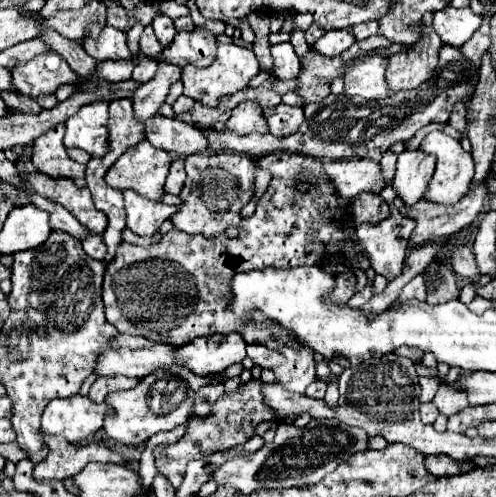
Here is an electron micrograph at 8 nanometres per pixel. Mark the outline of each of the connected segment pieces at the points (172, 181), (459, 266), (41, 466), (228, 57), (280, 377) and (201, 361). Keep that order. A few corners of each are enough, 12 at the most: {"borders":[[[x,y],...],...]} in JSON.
{"borders":[[[176,159],[168,173],[164,191],[178,195],[186,171],[184,161]],[[468,247],[452,253],[452,269],[464,279],[480,275]],[[44,436],[48,457],[34,465],[36,481],[64,481],[90,461],[124,463],[110,449]],[[218,43],[210,67],[186,65],[184,95],[214,107],[246,89],[260,65],[252,49]],[[248,345],[276,383],[304,393],[314,381],[314,351]],[[240,333],[200,337],[174,351],[200,377],[240,363]]]}

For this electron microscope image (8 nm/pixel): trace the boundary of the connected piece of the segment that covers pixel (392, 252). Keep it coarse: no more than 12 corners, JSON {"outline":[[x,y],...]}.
{"outline":[[389,185],[390,219],[356,225],[356,239],[378,275],[400,275],[414,219],[402,217]]}

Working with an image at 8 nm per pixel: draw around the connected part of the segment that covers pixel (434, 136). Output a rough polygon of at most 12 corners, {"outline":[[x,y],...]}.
{"outline":[[430,131],[420,151],[436,157],[424,199],[458,203],[474,161],[458,139]]}

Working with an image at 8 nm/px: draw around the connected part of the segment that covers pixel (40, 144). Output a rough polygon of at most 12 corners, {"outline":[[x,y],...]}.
{"outline":[[64,125],[32,143],[32,163],[54,179],[86,187],[86,165],[66,155]]}

